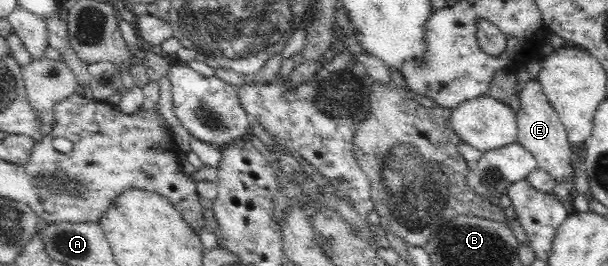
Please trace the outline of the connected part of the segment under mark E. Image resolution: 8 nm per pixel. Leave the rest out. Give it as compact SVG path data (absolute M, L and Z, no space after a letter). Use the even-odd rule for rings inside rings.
M531 77L520 93L520 109L517 114L517 142L536 159L537 168L544 171L556 184L569 182L573 177L573 149L569 144L566 130L560 123L556 110L544 96L537 78Z

